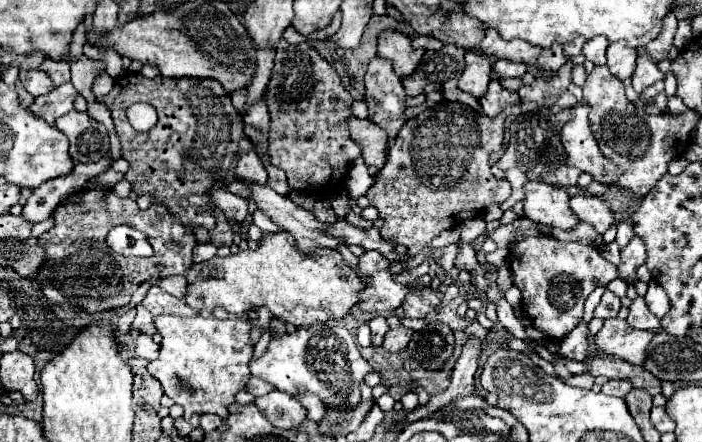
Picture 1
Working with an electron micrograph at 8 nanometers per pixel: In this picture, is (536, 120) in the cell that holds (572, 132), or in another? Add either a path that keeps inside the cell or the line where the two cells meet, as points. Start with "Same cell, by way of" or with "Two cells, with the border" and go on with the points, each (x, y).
Two cells, with the border (570, 109), (573, 118), (571, 122), (568, 122), (563, 127), (562, 132), (559, 133), (560, 142), (566, 153), (567, 165), (577, 167), (582, 172)

